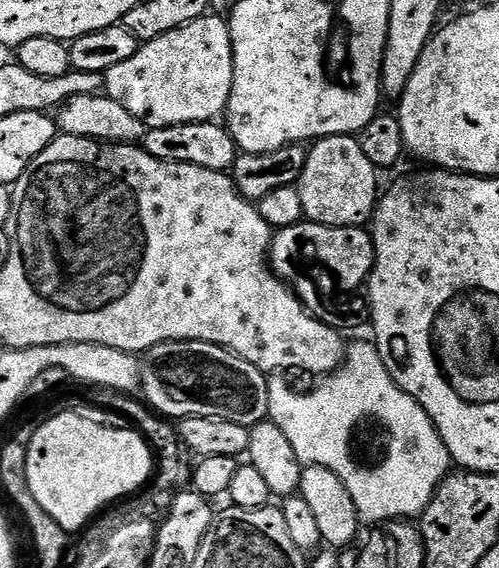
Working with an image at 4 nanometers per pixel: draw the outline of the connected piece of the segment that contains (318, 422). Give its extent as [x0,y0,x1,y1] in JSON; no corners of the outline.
[268,341,453,524]

